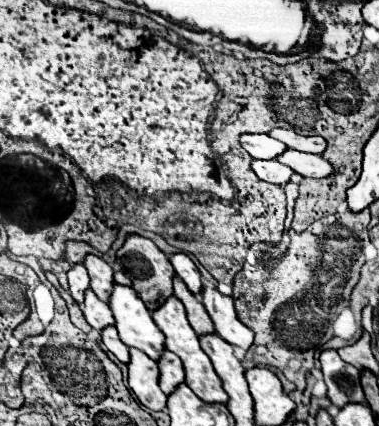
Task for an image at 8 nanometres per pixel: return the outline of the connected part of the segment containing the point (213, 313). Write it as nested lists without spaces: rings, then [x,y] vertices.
[[[203,286],[201,302],[215,324],[215,332],[223,340],[227,340],[227,342],[231,342],[243,350],[247,350],[253,344],[253,332],[247,330],[247,326],[243,326],[239,322],[231,296],[221,294],[217,288]]]

